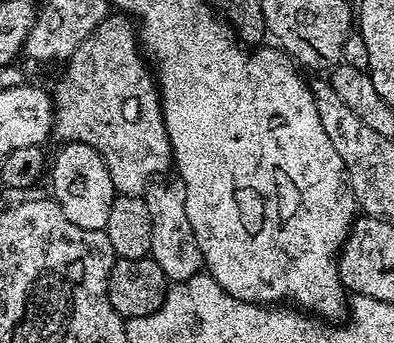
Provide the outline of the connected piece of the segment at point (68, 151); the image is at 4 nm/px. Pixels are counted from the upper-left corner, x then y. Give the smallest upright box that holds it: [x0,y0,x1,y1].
[49,142,117,230]

